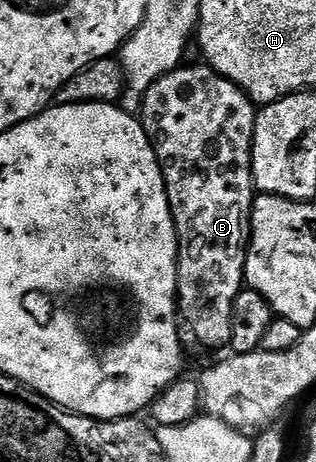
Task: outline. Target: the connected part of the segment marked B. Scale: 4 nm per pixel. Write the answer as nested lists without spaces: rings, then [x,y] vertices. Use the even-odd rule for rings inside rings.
[[[207,64],[201,66],[182,65],[164,74],[151,88],[147,88],[147,96],[141,105],[141,127],[147,132],[151,144],[157,153],[157,159],[163,172],[165,191],[169,197],[169,207],[173,213],[173,223],[177,229],[177,308],[182,323],[189,325],[189,330],[205,346],[213,350],[225,350],[231,340],[231,312],[235,304],[235,296],[246,285],[245,254],[249,250],[249,221],[253,215],[255,187],[253,185],[253,133],[258,107],[242,92],[234,82],[227,80],[222,74],[214,72]]]

